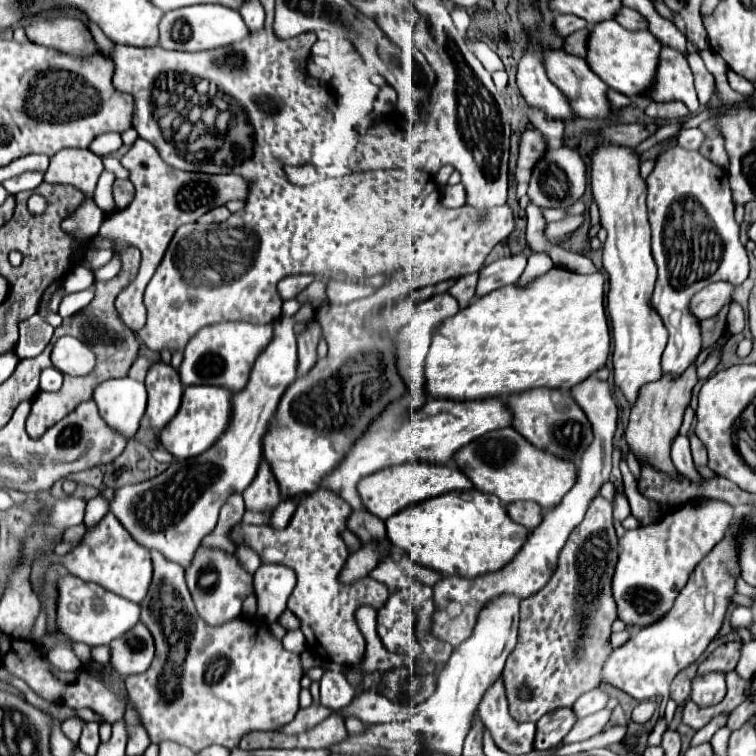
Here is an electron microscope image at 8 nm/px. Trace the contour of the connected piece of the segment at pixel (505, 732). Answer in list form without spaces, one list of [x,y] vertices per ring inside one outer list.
[[[497,680],[483,696],[478,708],[478,716],[491,732],[497,748],[507,754],[527,754],[533,750],[535,724],[521,724],[511,718],[508,701],[501,680]]]

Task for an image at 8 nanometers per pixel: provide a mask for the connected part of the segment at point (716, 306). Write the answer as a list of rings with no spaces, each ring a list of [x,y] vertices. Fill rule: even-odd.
[[[723,280],[709,284],[707,288],[703,288],[701,292],[697,292],[693,296],[693,302],[691,302],[693,316],[699,320],[715,316],[723,306],[733,302],[733,290],[735,290],[735,286],[725,284]]]

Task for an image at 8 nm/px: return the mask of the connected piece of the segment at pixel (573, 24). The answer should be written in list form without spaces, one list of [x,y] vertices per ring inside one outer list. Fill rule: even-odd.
[[[559,14],[555,18],[555,28],[557,28],[557,32],[561,36],[569,36],[569,34],[573,34],[577,30],[583,30],[585,26],[587,26],[587,22],[581,20],[579,16],[573,16],[573,14]]]

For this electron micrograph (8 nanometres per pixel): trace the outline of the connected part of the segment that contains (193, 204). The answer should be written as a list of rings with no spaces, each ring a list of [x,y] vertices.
[[[137,138],[131,150],[121,158],[123,168],[131,172],[129,180],[135,184],[137,194],[135,200],[121,212],[115,212],[111,218],[105,218],[99,236],[109,238],[113,242],[113,250],[125,250],[129,246],[141,250],[141,268],[133,284],[125,288],[115,300],[115,308],[121,320],[133,330],[141,330],[147,318],[147,310],[143,306],[143,290],[151,280],[155,268],[163,260],[163,254],[177,232],[179,226],[187,222],[197,222],[205,212],[225,206],[231,200],[247,200],[249,184],[239,174],[203,174],[203,172],[185,172],[171,168],[165,164],[157,148],[143,138]]]

